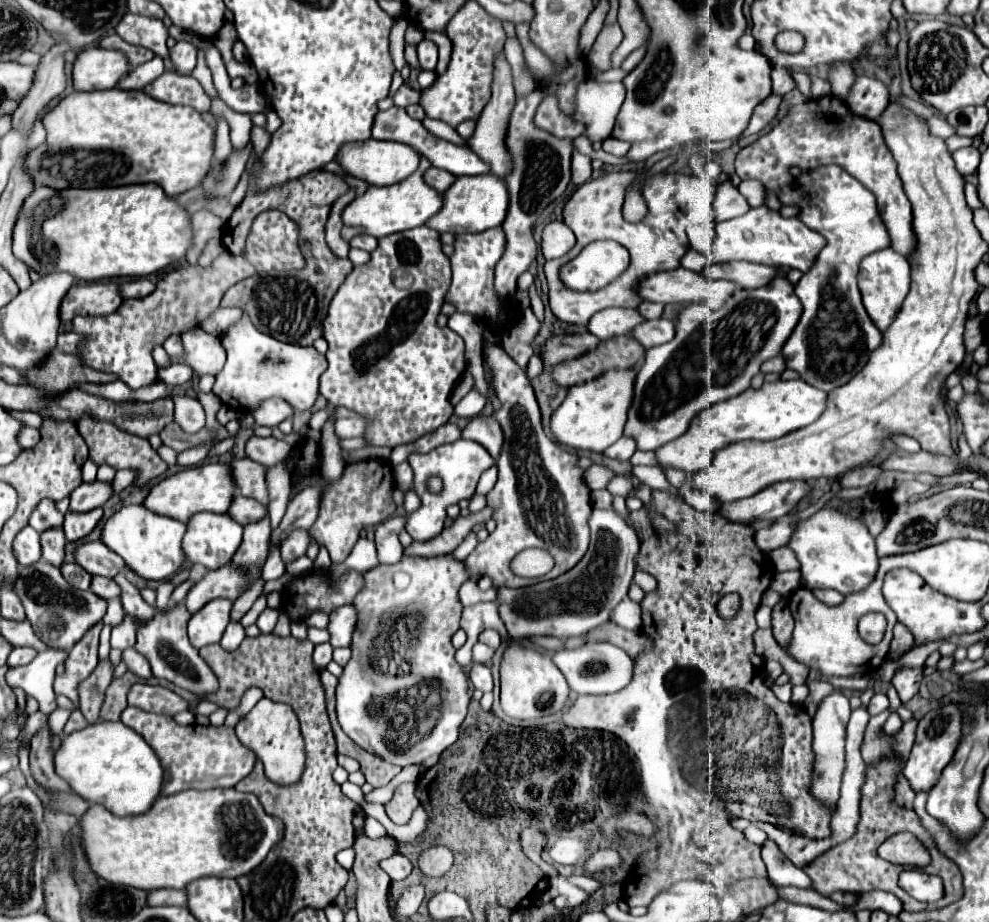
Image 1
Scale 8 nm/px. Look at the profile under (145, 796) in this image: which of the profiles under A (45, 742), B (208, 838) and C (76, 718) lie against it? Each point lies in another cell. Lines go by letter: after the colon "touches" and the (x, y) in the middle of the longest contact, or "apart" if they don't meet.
A: touches (54, 768)
B: touches (123, 816)
C: touches (79, 729)

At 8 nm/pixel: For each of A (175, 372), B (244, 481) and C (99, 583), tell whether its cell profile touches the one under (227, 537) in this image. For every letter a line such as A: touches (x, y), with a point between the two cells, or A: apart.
A: apart
B: apart
C: apart

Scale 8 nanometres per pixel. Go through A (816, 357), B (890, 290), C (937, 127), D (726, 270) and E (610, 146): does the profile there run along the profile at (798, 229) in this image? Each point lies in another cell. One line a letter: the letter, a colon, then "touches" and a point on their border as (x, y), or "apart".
A: touches (818, 233)
B: apart
C: apart
D: touches (750, 262)
E: apart

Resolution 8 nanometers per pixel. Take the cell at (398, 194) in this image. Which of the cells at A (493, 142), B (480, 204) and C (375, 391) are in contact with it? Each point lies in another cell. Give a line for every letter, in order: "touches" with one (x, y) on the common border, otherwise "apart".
A: apart
B: touches (438, 212)
C: touches (401, 231)

